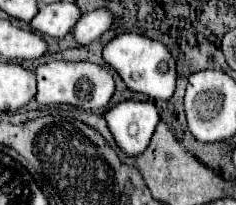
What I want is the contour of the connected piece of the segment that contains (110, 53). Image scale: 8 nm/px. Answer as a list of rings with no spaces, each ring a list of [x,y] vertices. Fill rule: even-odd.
[[[123,33],[105,45],[103,59],[107,65],[111,65],[117,71],[117,75],[123,79],[123,83],[131,91],[143,93],[153,99],[165,99],[165,101],[171,99],[171,95],[175,91],[175,59],[169,55],[167,47],[161,41],[153,41],[153,39],[141,37],[137,33]],[[161,61],[169,63],[169,71],[165,71],[165,73],[159,71]]]

